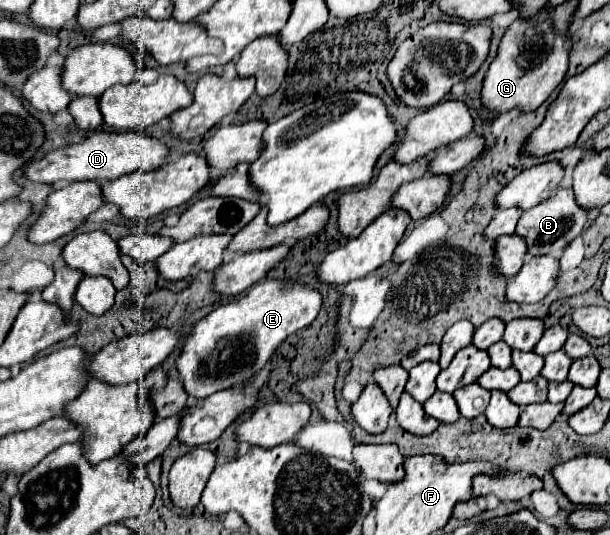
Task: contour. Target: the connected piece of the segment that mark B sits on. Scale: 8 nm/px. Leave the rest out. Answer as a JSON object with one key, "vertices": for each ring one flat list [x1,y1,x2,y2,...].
{"vertices":[[562,189,556,197,542,201,540,205,524,211,516,225,516,235,526,239,528,255,556,255,560,249,564,249,568,243,572,243,586,227,588,227,588,211,582,211,582,207,574,201,572,189]]}

